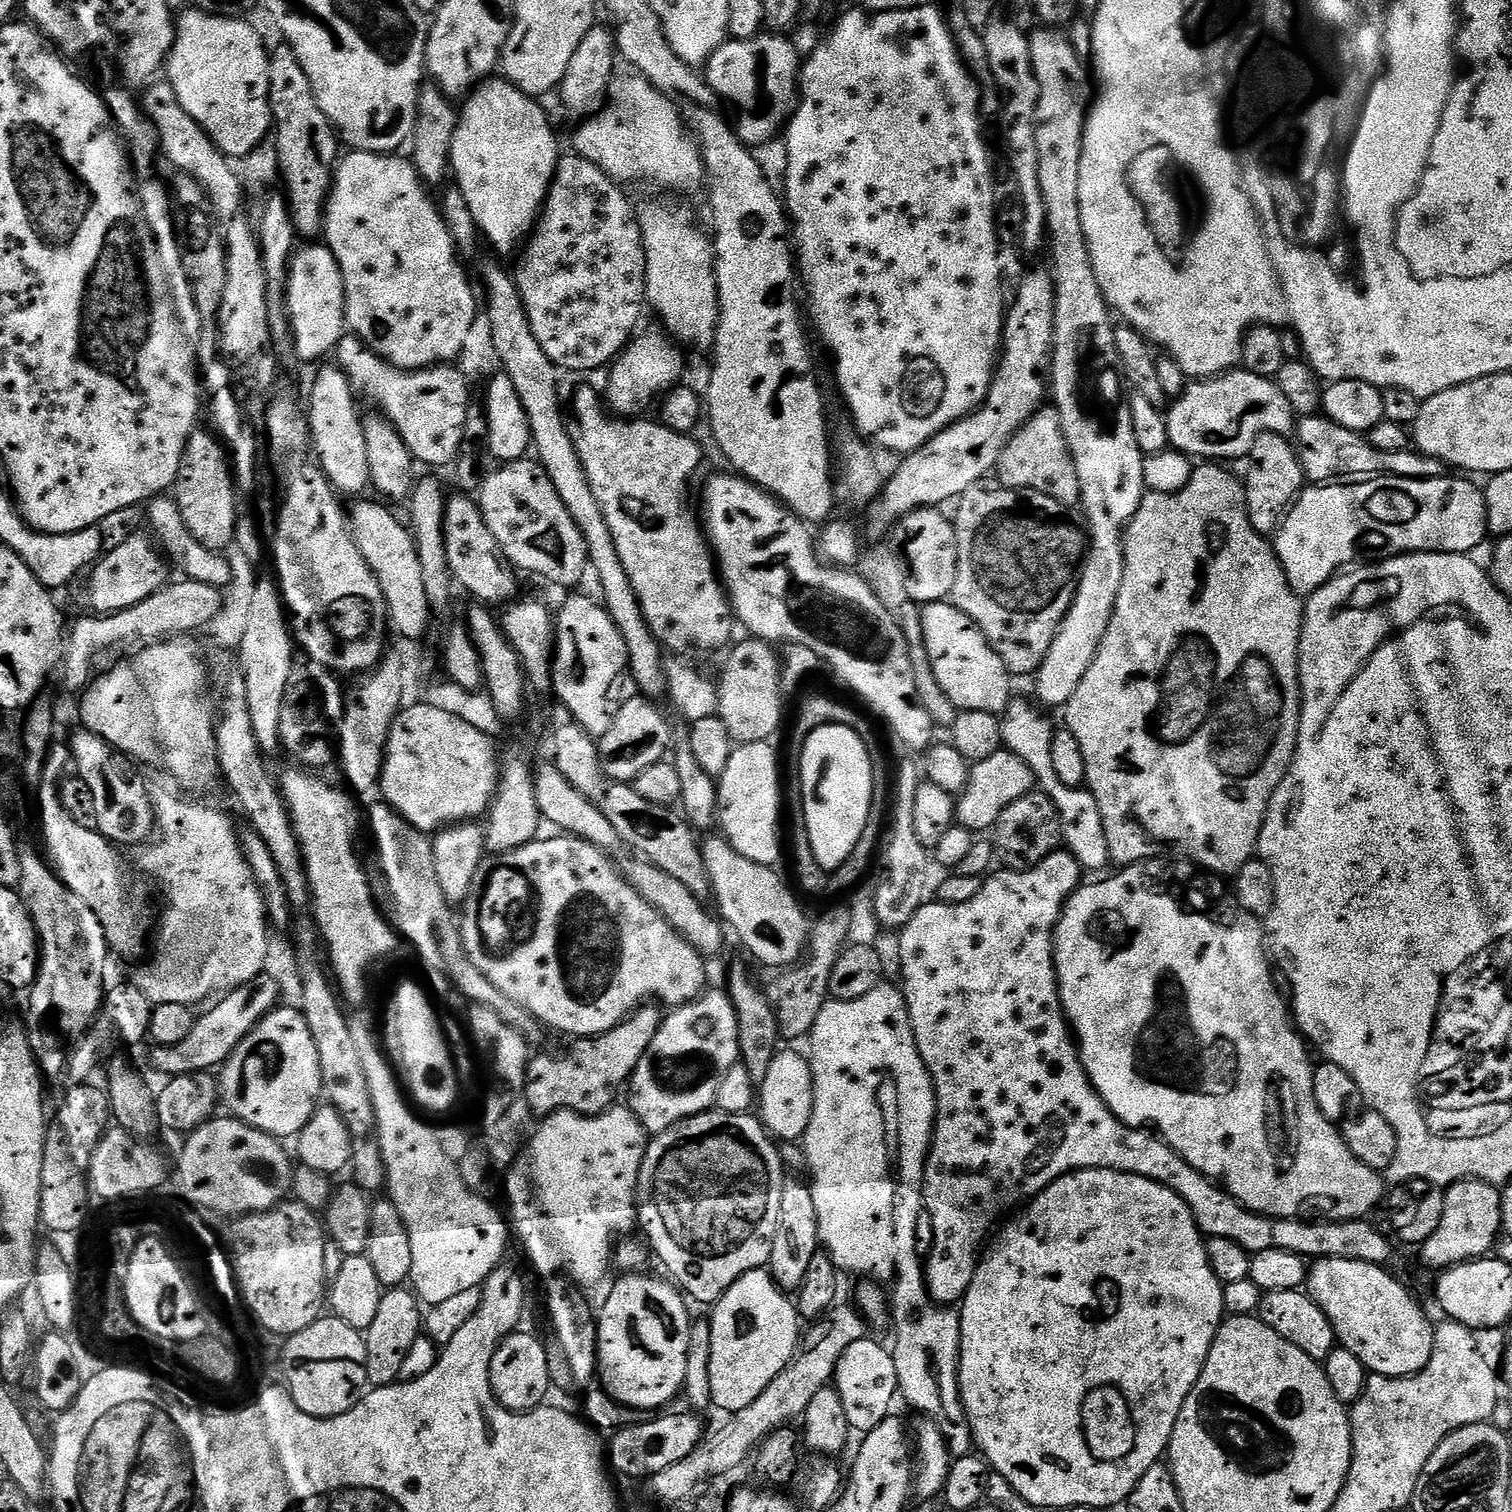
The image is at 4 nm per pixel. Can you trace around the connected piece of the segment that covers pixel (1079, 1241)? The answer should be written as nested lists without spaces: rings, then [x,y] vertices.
[[[1101,1168],[1071,1172],[1058,1178],[1050,1187],[1043,1188],[1024,1210],[1025,1212],[1017,1220],[1012,1220],[1004,1229],[1002,1229],[1003,1227],[999,1229],[999,1232],[1001,1231],[1000,1237],[996,1241],[994,1241],[995,1239],[991,1241],[991,1244],[993,1243],[992,1249],[990,1249],[990,1244],[987,1251],[979,1257],[974,1278],[958,1308],[960,1314],[960,1401],[964,1403],[964,1413],[972,1431],[972,1443],[995,1475],[1006,1481],[1023,1500],[1038,1506],[1041,1510],[1048,1510],[1048,1508],[1071,1510],[1074,1506],[1086,1506],[1090,1510],[1096,1510],[1096,1508],[1112,1508],[1115,1504],[1123,1505],[1134,1490],[1134,1486],[1138,1486],[1142,1474],[1146,1474],[1146,1470],[1150,1470],[1150,1466],[1161,1463],[1162,1457],[1167,1453],[1168,1443],[1174,1434],[1174,1426],[1178,1422],[1178,1414],[1182,1410],[1190,1390],[1194,1390],[1194,1382],[1198,1382],[1198,1378],[1202,1374],[1202,1366],[1206,1366],[1210,1346],[1214,1342],[1221,1324],[1226,1319],[1224,1285],[1216,1277],[1214,1270],[1210,1270],[1210,1262],[1206,1258],[1206,1240],[1200,1227],[1194,1222],[1194,1214],[1190,1214],[1190,1206],[1186,1206],[1186,1202],[1182,1202],[1182,1198],[1178,1198],[1178,1194],[1174,1194],[1174,1190],[1170,1190],[1150,1178],[1115,1172],[1114,1170],[1102,1170]]]

